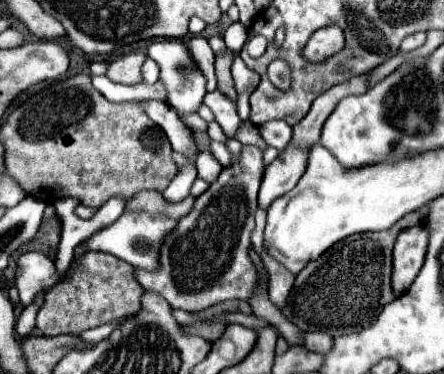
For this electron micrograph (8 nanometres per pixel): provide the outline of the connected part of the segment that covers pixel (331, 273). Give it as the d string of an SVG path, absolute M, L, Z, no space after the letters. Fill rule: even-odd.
M408 213L394 227L382 233L358 233L350 235L316 261L310 261L294 281L294 291L290 293L282 315L298 325L300 331L322 331L332 337L348 335L366 329L374 323L382 307L396 299L390 283L392 275L392 247L400 231L420 225L420 213Z

